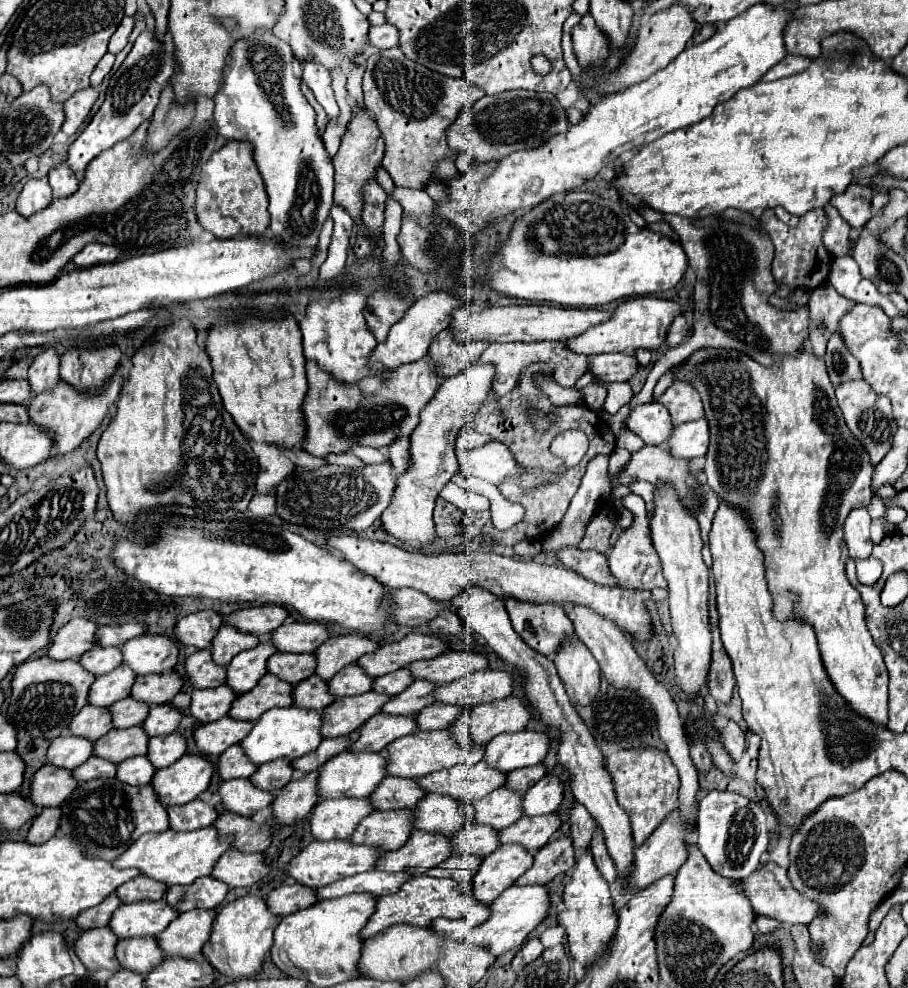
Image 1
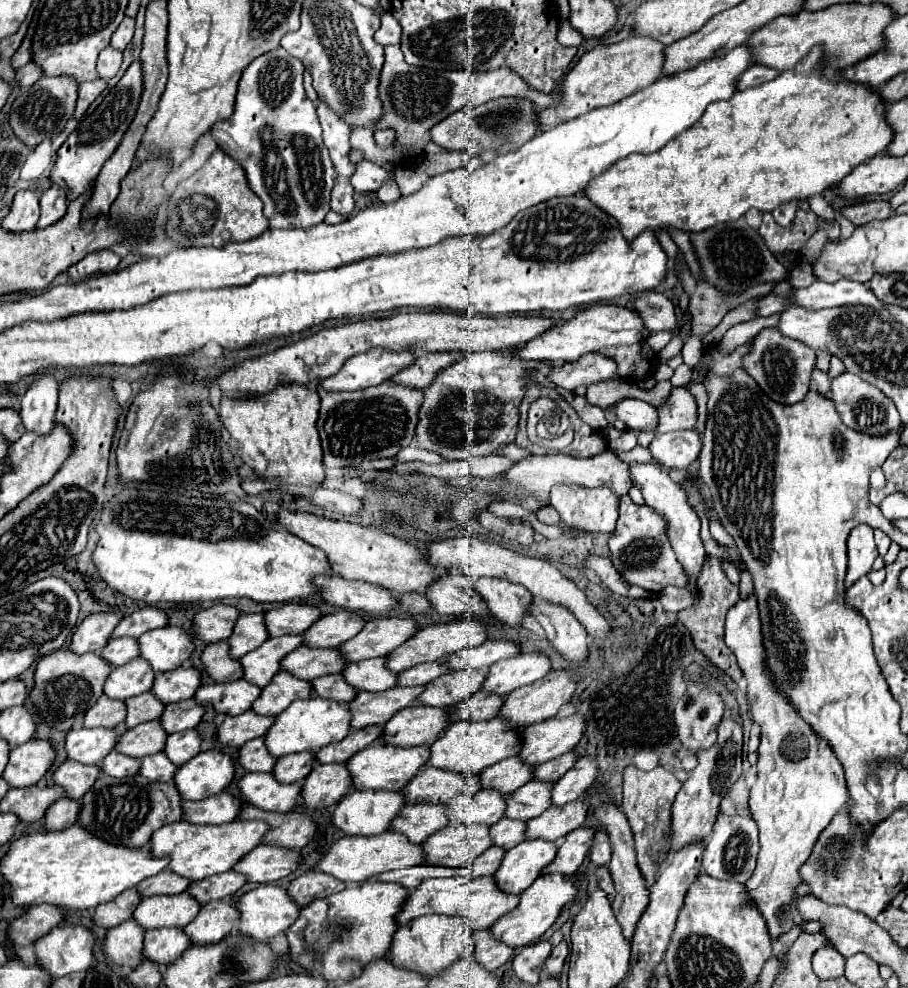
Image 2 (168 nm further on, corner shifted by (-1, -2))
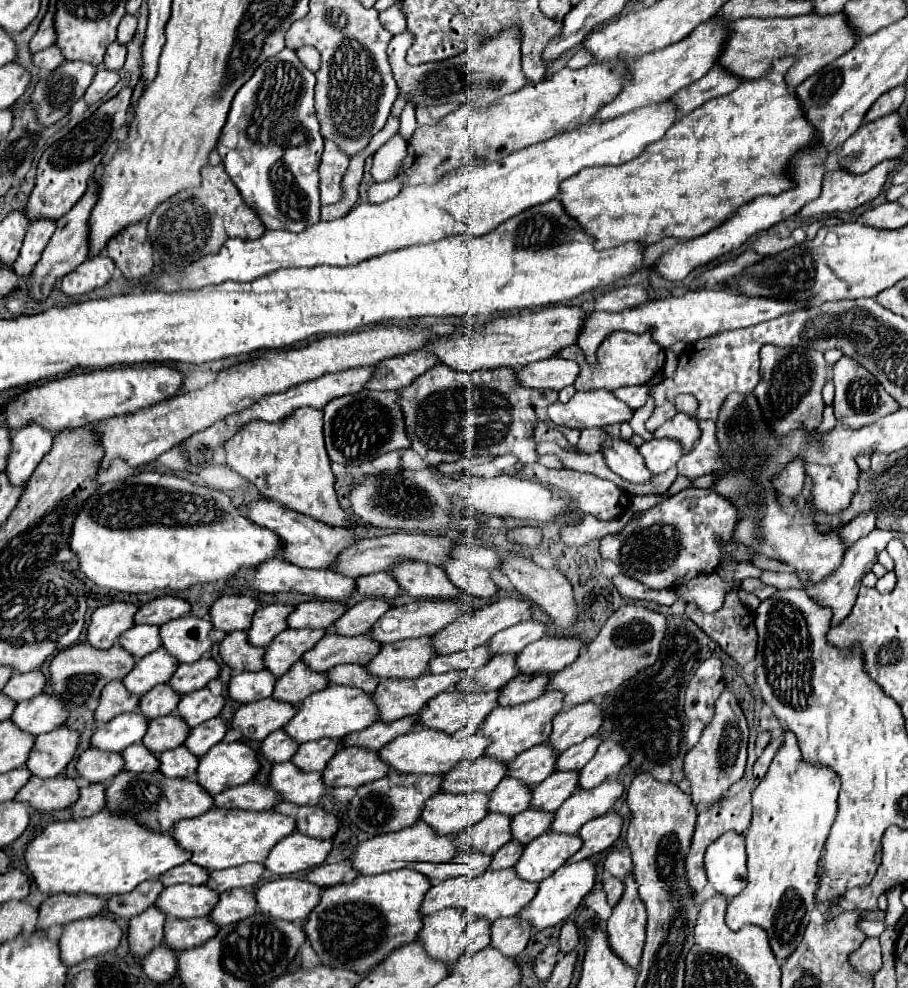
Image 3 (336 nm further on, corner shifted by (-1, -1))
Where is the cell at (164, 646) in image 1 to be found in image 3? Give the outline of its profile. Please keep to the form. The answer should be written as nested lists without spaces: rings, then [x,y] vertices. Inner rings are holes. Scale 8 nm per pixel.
[[[182,616],[178,620],[170,620],[160,626],[162,648],[166,648],[180,662],[192,664],[200,660],[212,648],[210,632],[212,624],[204,618]]]

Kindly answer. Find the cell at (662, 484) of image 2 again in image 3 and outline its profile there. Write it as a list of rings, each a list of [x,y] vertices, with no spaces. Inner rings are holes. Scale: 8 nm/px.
[[[608,434],[600,448],[608,468],[620,478],[632,484],[644,484],[652,474],[644,464],[644,458],[638,454],[638,448],[622,438]]]

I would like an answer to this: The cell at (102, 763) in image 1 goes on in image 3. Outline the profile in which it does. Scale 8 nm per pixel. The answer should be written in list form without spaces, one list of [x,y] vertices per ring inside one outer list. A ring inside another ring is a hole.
[[[142,742],[128,746],[126,750],[122,750],[124,762],[126,762],[126,770],[130,772],[156,772],[158,770],[158,758],[154,752],[150,752]]]

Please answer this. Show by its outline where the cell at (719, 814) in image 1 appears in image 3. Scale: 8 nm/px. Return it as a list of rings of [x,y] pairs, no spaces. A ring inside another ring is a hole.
[[[728,832],[708,846],[704,866],[708,872],[708,882],[712,888],[726,896],[734,898],[746,886],[746,850],[744,836]]]

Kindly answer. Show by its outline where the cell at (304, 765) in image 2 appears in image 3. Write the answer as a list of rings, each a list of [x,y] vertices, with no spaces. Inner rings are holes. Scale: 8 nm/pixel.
[[[324,738],[318,742],[306,742],[300,746],[292,762],[306,772],[322,772],[338,750],[342,750],[342,738]]]

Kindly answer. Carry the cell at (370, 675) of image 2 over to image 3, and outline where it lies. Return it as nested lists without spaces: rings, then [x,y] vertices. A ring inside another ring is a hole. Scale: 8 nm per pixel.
[[[432,636],[410,638],[382,646],[380,654],[366,666],[380,678],[418,678],[434,656]]]

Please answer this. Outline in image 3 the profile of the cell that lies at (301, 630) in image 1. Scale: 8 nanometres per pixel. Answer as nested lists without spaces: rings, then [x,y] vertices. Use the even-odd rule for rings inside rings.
[[[364,598],[362,602],[354,604],[352,608],[346,610],[346,614],[334,624],[336,634],[342,636],[358,636],[358,634],[368,634],[374,626],[374,622],[390,610],[392,604],[384,598]]]

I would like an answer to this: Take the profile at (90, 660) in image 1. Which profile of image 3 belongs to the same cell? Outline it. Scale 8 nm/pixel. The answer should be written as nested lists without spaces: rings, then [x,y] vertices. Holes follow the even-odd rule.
[[[146,624],[134,626],[128,632],[124,632],[118,642],[136,660],[140,660],[142,656],[146,656],[146,654],[150,654],[150,652],[154,652],[154,650],[158,650],[162,646],[162,640],[158,638],[158,630],[160,630],[160,626],[146,626]]]

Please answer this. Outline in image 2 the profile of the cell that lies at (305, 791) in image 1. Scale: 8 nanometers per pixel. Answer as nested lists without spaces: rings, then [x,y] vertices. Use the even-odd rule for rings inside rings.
[[[344,763],[314,765],[310,775],[302,783],[304,809],[324,809],[336,805],[342,795],[352,787],[350,775],[346,775]]]

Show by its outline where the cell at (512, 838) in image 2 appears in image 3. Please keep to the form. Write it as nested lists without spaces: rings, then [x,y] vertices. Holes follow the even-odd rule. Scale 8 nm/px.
[[[528,808],[526,812],[516,814],[512,818],[512,836],[514,836],[514,840],[520,840],[522,844],[528,844],[534,838],[542,836],[544,832],[548,832],[552,820],[554,820],[552,812]]]

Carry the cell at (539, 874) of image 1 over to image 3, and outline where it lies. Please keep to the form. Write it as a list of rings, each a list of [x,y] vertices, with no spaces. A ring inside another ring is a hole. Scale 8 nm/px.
[[[610,810],[608,814],[586,822],[580,828],[580,838],[584,844],[568,862],[578,862],[578,860],[590,858],[590,856],[600,854],[602,850],[610,848],[618,840],[618,836],[622,832],[622,824],[624,824],[624,820],[616,810]]]

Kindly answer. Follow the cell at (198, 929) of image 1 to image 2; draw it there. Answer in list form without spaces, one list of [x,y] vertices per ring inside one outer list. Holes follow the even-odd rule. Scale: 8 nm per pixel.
[[[210,901],[208,905],[200,907],[200,913],[196,919],[182,927],[184,935],[190,937],[192,945],[212,945],[218,943],[224,935],[228,935],[236,921],[238,911],[232,901]]]

